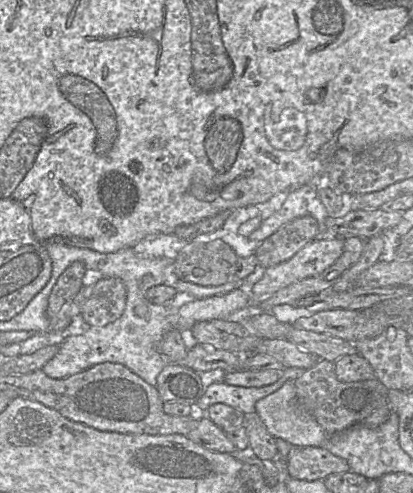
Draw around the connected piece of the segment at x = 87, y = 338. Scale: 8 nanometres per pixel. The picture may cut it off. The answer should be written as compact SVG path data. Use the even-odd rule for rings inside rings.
M173 260L168 265L152 266L152 269L144 271L143 275L141 268L133 269L133 262L127 261L125 279L127 300L123 314L105 326L90 326L81 335L64 337L59 344L58 352L42 368L47 376L53 379L64 379L96 364L112 362L128 367L148 384L156 387L157 377L168 363L159 352L159 344L165 333L173 329L189 331L200 321L227 319L232 313L245 308L250 303L250 293L239 288L221 295L198 299L181 307L150 303L145 296L149 288L159 285L175 288L175 283L178 283L179 278Z

